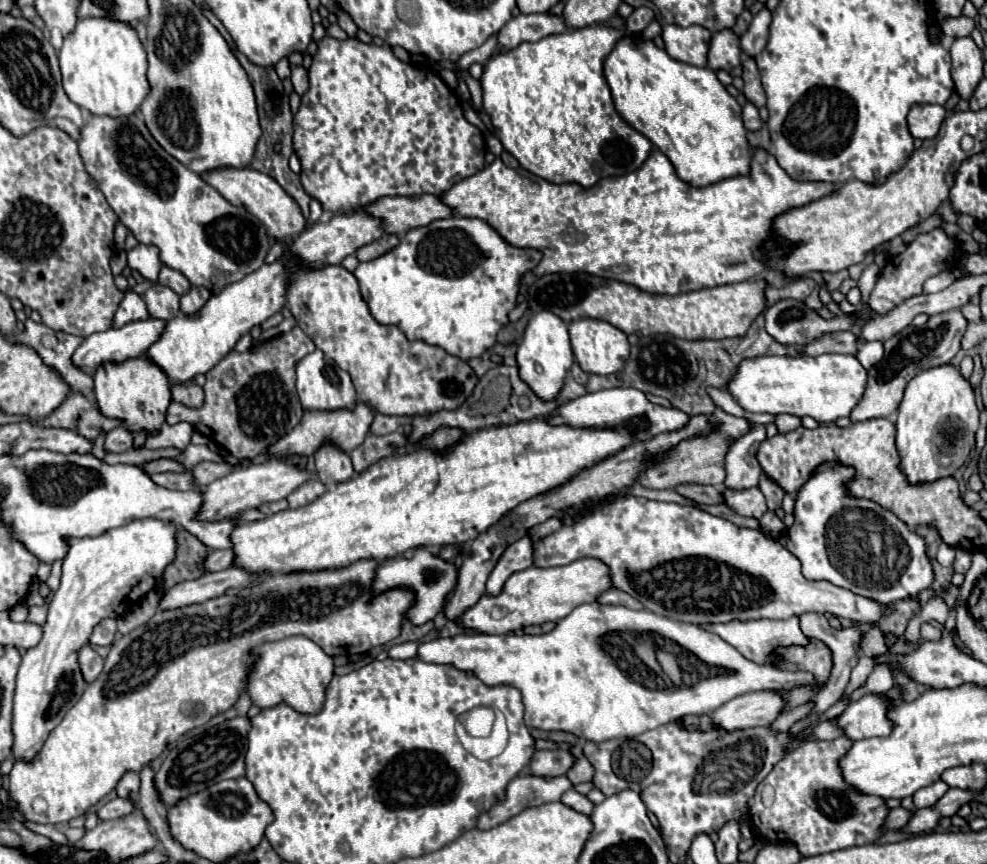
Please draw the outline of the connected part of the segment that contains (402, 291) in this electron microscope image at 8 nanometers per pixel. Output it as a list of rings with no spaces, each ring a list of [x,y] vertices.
[[[455,216],[435,220],[423,228],[407,230],[391,252],[385,252],[375,260],[361,262],[353,274],[359,280],[361,294],[379,324],[393,324],[409,340],[423,340],[425,344],[443,348],[451,356],[471,360],[495,344],[497,332],[509,322],[507,314],[517,306],[523,274],[531,272],[541,258],[541,252],[535,248],[515,248],[505,242],[485,220]]]

